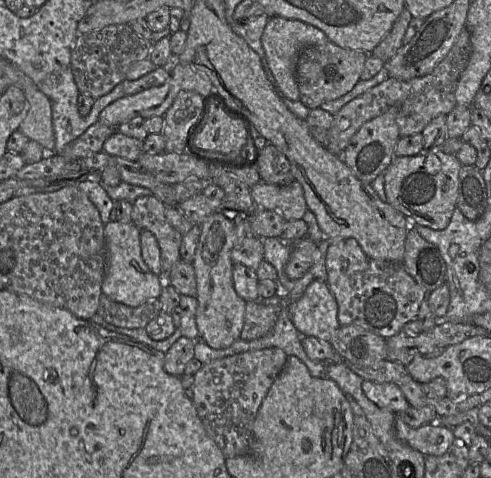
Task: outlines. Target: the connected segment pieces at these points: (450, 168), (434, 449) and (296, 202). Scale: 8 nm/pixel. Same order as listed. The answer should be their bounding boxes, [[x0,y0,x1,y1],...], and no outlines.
[[384,148,461,230],[395,415,455,456],[250,181,308,221]]

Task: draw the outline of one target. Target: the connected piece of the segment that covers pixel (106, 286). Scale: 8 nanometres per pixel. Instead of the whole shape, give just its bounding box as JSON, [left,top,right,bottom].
[102,221,165,307]

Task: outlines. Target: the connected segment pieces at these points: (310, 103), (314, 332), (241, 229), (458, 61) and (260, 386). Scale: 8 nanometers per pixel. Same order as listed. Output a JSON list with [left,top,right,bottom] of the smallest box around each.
[[296,41,368,110],[288,281,341,342],[192,213,250,349],[326,28,471,157],[191,347,287,457]]

